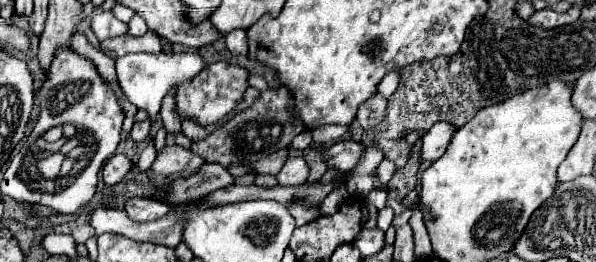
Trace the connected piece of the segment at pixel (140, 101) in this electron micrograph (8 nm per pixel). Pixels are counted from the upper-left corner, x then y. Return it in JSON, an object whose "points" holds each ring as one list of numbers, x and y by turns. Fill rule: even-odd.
{"points":[[130,53,116,59,116,77,120,83,120,89,124,91,126,99,134,103,138,109,148,111,150,121,158,119,160,103,164,95,178,83,196,77,204,69,204,61,196,53]]}

